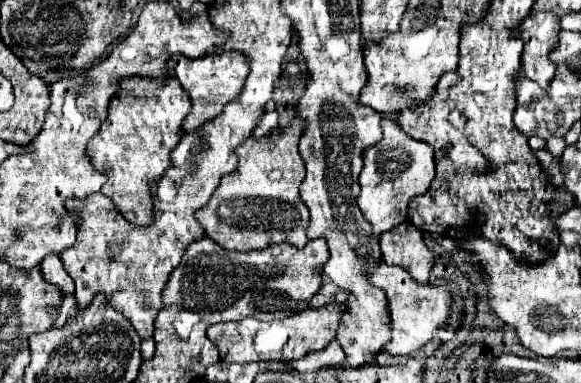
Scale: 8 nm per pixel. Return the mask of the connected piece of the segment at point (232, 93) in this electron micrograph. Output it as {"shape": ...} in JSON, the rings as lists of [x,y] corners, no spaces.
{"shape":[[[211,52],[205,58],[195,58],[195,60],[185,56],[173,56],[169,64],[177,72],[177,80],[191,94],[193,100],[193,110],[183,122],[183,130],[187,132],[193,132],[203,124],[211,122],[223,112],[225,104],[237,100],[243,90],[245,78],[249,74],[249,58],[243,52],[219,52],[219,54]]]}

